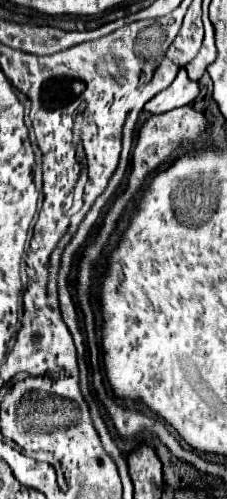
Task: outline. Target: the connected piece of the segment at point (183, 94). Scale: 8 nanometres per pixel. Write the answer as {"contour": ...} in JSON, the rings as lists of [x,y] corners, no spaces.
{"contour":[[[181,68],[177,78],[171,82],[171,86],[167,86],[157,96],[153,96],[145,104],[145,110],[149,114],[163,114],[173,108],[181,108],[181,106],[191,104],[197,98],[197,94],[199,94],[199,84],[189,80],[185,68]]]}

